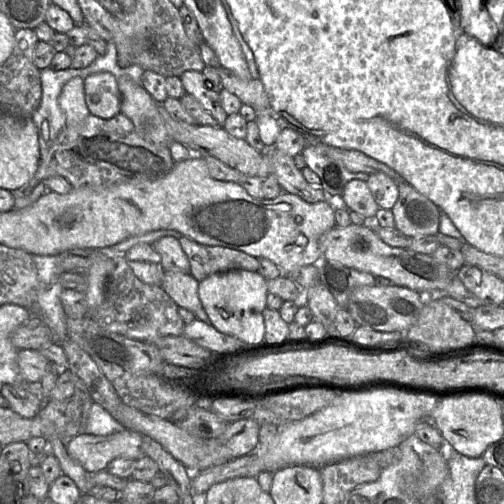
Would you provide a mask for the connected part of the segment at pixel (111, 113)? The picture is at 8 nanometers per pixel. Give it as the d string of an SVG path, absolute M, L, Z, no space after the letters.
M95 73L83 81L85 102L90 114L102 119L111 119L120 114L121 96L113 74Z

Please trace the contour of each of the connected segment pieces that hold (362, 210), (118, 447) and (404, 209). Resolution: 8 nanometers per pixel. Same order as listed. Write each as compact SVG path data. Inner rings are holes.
M353 179L346 184L342 195L342 205L369 221L374 220L380 209L366 182L358 179Z
M126 429L106 436L87 433L68 439L68 452L89 473L106 470L115 458L137 460L144 455L142 435Z
M406 181L398 184L398 188L399 196L392 208L396 229L411 238L437 235L442 214L438 206Z

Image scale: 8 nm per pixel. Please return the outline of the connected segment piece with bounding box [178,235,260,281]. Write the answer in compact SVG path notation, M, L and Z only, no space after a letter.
M184 235L178 241L189 260L189 273L197 281L230 270L259 272L259 258L245 252L221 246L203 245Z

